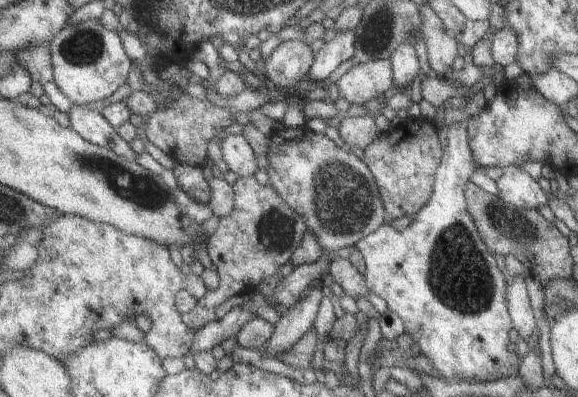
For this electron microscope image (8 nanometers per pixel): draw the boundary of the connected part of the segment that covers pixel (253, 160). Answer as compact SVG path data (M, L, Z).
M227 135L223 139L222 151L230 169L241 178L254 176L261 169L257 153L245 135Z

